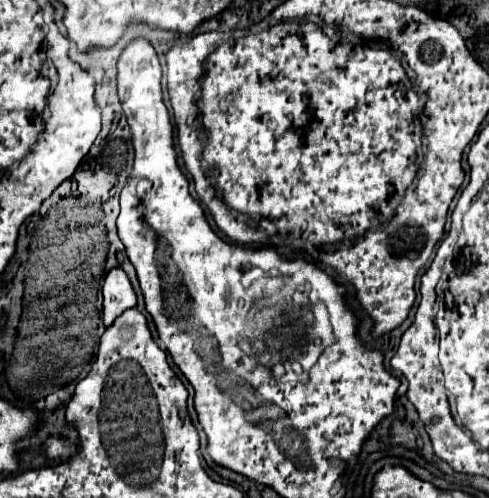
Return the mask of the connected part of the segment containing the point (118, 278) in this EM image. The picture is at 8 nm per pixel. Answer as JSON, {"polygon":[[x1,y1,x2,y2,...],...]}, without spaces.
{"polygon":[[114,268,106,274,104,278,104,286,102,286,102,294,104,294,104,312,102,312,102,320,104,326,112,326,114,320,118,316,122,316,126,310,136,306,136,294,134,288,128,280,128,276,124,274,124,270]]}

